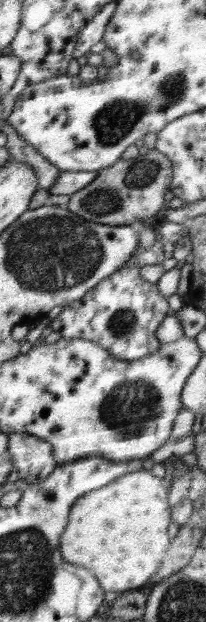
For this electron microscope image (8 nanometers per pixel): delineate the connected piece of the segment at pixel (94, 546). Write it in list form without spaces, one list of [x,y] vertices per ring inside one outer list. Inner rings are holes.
[[[144,468],[135,470],[115,478],[109,485],[102,486],[102,489],[93,490],[91,494],[87,494],[87,498],[83,498],[83,502],[79,502],[79,506],[75,506],[75,510],[71,509],[71,526],[67,525],[67,534],[62,534],[63,558],[71,564],[95,570],[95,574],[99,574],[98,582],[106,592],[120,593],[137,589],[162,566],[161,562],[169,548],[167,526],[171,517],[167,490],[161,478]]]

